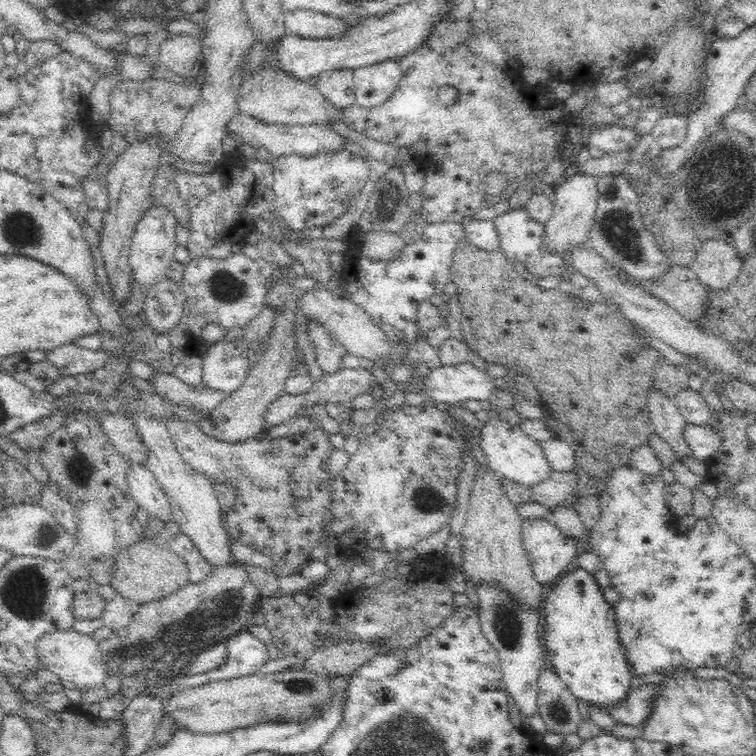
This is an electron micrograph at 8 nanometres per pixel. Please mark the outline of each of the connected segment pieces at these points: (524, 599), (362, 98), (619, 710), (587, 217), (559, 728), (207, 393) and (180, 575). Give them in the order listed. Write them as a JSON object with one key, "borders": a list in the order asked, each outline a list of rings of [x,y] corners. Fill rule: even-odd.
{"borders":[[[[487,464],[486,467],[476,467],[476,476],[471,485],[469,494],[469,507],[466,510],[465,526],[461,528],[461,550],[462,565],[461,572],[471,584],[480,585],[488,583],[488,585],[498,585],[500,589],[504,589],[510,596],[522,606],[540,607],[541,596],[543,594],[543,584],[538,583],[532,570],[527,552],[522,544],[522,518],[518,513],[518,505],[514,504],[506,495],[502,488],[502,477],[498,475]]],[[[394,59],[353,70],[355,104],[366,109],[383,104],[396,90],[401,78]]],[[[644,683],[631,690],[626,699],[609,710],[610,716],[621,724],[638,726],[644,724],[651,715],[653,700],[661,692],[661,684]]],[[[572,170],[564,177],[562,183],[555,185],[555,201],[553,213],[545,224],[543,246],[551,252],[566,255],[574,246],[582,246],[588,242],[588,234],[597,209],[597,200],[600,192],[597,189],[598,177],[593,174],[584,174]]],[[[554,669],[540,670],[537,675],[537,714],[544,721],[546,732],[564,735],[576,733],[578,724],[582,722],[577,698]]],[[[159,373],[149,382],[152,382],[154,390],[164,399],[176,405],[192,407],[194,413],[198,414],[198,420],[208,417],[211,410],[229,396],[222,390],[195,388],[184,384],[173,374]]],[[[141,538],[122,549],[115,559],[112,587],[124,599],[138,604],[166,598],[190,584],[189,568],[184,559],[172,552],[168,545],[160,545],[154,540]]]]}

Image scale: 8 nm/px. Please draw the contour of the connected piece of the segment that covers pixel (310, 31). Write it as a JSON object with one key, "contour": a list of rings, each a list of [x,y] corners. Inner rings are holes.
{"contour":[[[310,10],[283,11],[288,33],[304,38],[338,38],[347,33],[350,25],[344,18],[314,13]]]}

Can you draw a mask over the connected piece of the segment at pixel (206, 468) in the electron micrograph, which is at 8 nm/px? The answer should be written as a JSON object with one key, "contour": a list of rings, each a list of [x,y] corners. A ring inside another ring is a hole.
{"contour":[[[166,416],[164,423],[178,453],[196,472],[203,474],[211,483],[230,483],[237,490],[235,503],[224,512],[224,525],[231,540],[270,557],[275,564],[272,569],[279,577],[295,574],[302,562],[311,559],[310,552],[319,546],[320,538],[324,536],[324,520],[331,504],[326,480],[329,478],[330,452],[334,449],[327,432],[320,428],[278,440],[262,436],[232,444],[207,436],[199,427],[200,423],[191,420]]]}

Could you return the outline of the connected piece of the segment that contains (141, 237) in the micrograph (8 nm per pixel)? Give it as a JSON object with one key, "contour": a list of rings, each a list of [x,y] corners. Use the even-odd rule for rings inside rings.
{"contour":[[[154,204],[150,208],[150,212],[143,213],[142,218],[138,221],[130,242],[129,265],[132,279],[136,281],[138,289],[142,290],[145,296],[148,296],[148,291],[157,282],[166,277],[170,263],[175,260],[174,250],[178,243],[176,243],[174,231],[178,224],[174,213]]]}

